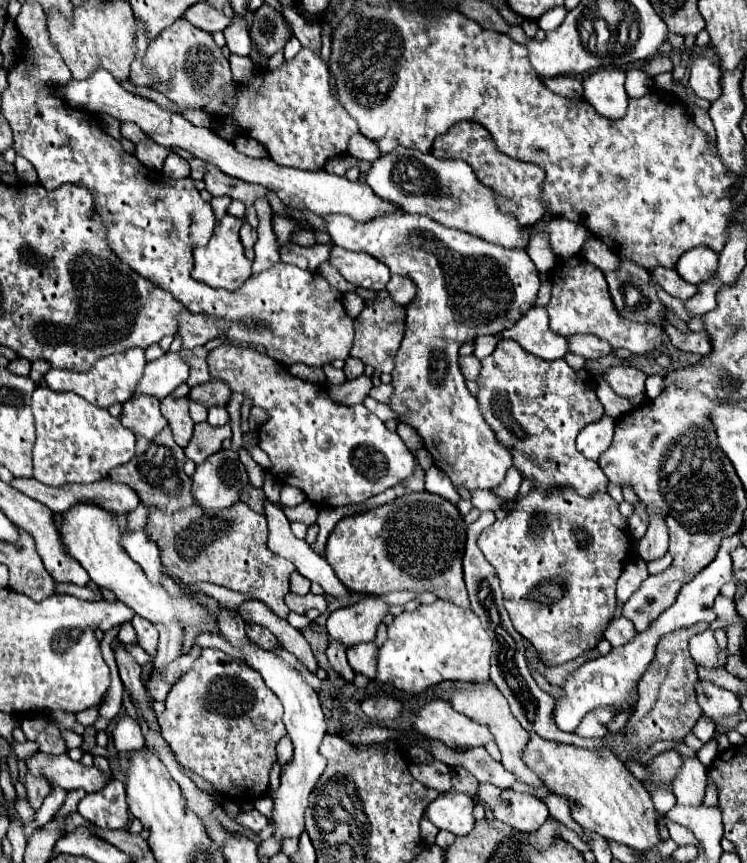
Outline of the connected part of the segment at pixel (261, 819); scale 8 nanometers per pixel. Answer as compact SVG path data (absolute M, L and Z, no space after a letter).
M258 810L242 812L242 814L238 816L238 820L236 820L236 822L238 822L238 824L242 824L242 826L246 826L246 828L250 828L250 830L254 830L254 832L260 832L260 830L268 824L266 816L264 816L264 814L260 814Z

